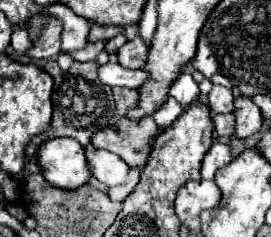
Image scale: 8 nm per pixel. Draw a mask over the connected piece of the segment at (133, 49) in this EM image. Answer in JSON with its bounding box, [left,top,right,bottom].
[117,37,149,69]

